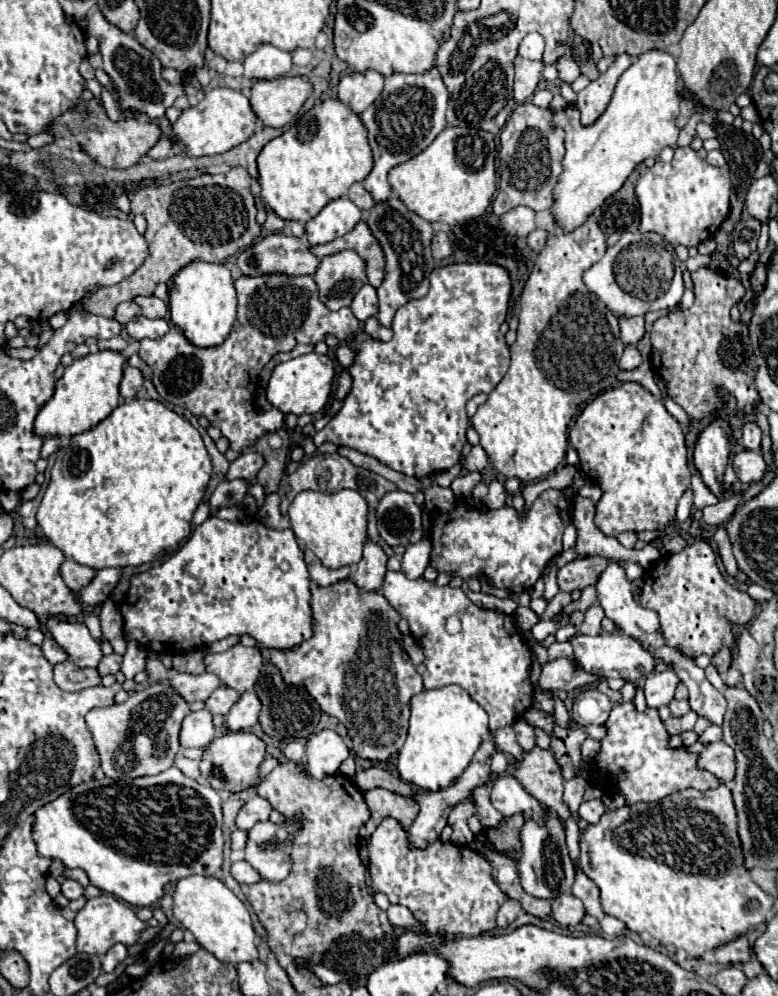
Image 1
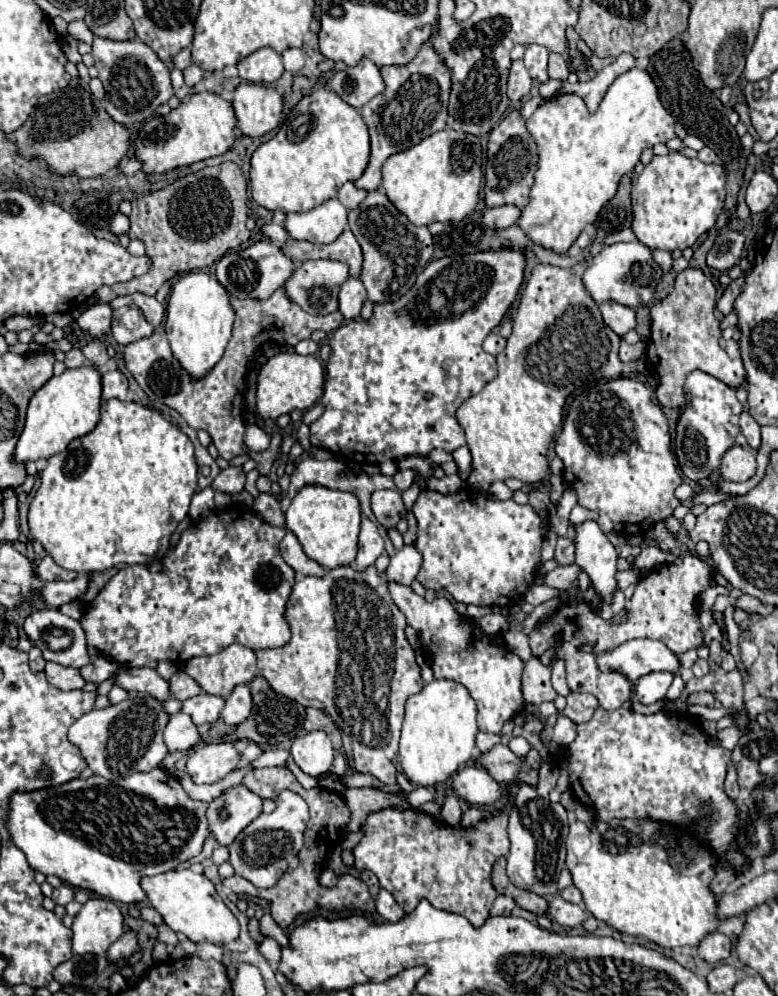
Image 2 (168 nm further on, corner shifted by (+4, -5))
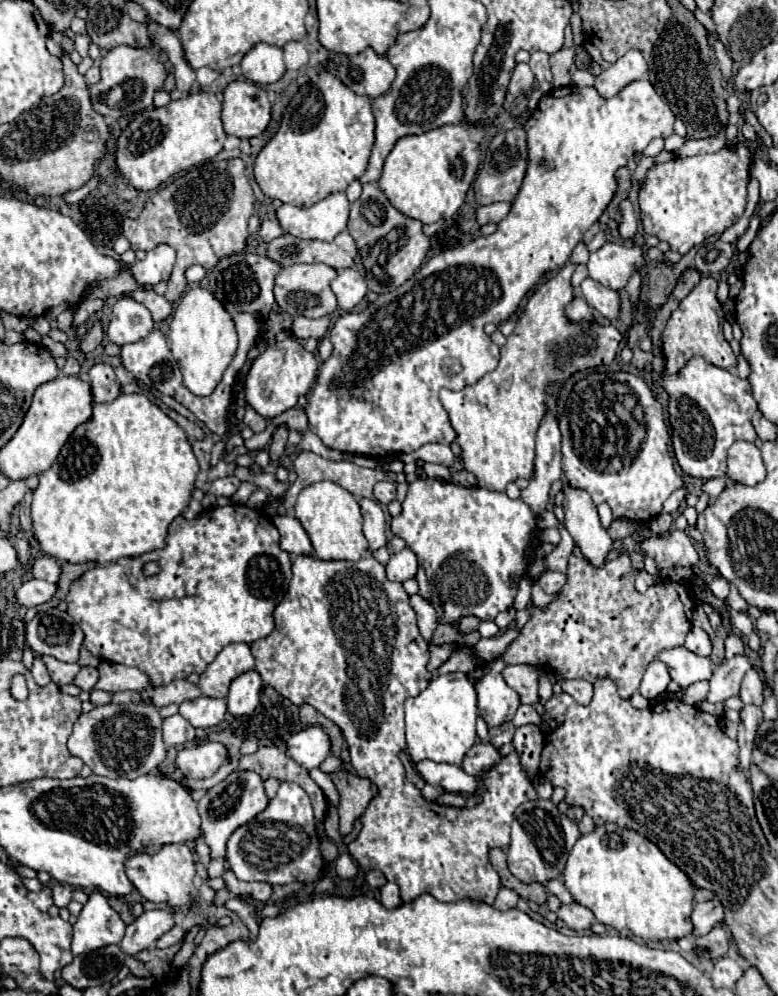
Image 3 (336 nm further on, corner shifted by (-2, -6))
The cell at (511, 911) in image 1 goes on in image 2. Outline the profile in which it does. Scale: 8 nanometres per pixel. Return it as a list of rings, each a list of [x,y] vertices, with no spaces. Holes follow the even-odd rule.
[[[499,895],[499,897],[495,899],[493,907],[491,907],[491,915],[493,915],[493,917],[497,917],[497,915],[509,915],[509,913],[513,911],[513,907],[515,907],[515,901],[513,901],[511,897]]]

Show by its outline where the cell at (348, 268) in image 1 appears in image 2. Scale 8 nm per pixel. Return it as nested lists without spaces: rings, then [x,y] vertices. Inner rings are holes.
[[[305,261],[293,269],[283,289],[309,315],[327,315],[337,311],[339,285],[347,277],[349,269],[341,261]]]

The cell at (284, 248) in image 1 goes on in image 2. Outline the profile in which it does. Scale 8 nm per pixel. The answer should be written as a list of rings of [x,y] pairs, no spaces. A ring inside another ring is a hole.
[[[259,241],[243,251],[225,253],[215,269],[217,281],[225,287],[231,299],[269,299],[275,289],[279,289],[287,277],[293,273],[295,265],[283,255],[283,251],[271,241]]]

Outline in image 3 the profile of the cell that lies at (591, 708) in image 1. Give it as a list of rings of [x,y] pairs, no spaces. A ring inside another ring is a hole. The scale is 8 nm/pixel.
[[[565,680],[561,684],[561,688],[563,688],[563,692],[571,694],[575,698],[575,702],[581,706],[587,706],[593,698],[593,686],[587,684],[587,680]]]

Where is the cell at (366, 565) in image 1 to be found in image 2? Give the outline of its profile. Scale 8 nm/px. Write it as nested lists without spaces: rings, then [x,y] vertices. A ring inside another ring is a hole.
[[[363,515],[361,519],[361,533],[359,533],[359,551],[355,559],[355,569],[363,571],[369,565],[375,563],[375,559],[385,551],[383,539],[379,535],[377,523],[373,523],[369,517]]]

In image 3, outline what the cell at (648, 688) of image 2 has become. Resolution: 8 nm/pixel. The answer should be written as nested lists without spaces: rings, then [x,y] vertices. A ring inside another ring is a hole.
[[[655,660],[655,662],[651,662],[647,666],[647,672],[643,676],[643,682],[641,682],[639,692],[641,692],[643,698],[655,700],[657,696],[661,696],[667,690],[669,682],[671,682],[671,676],[667,672],[667,666],[663,662]]]

